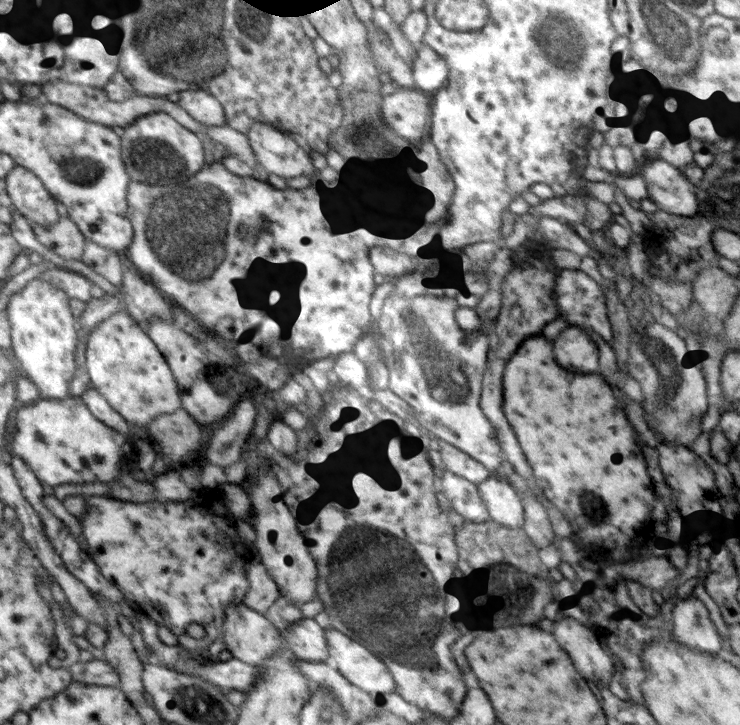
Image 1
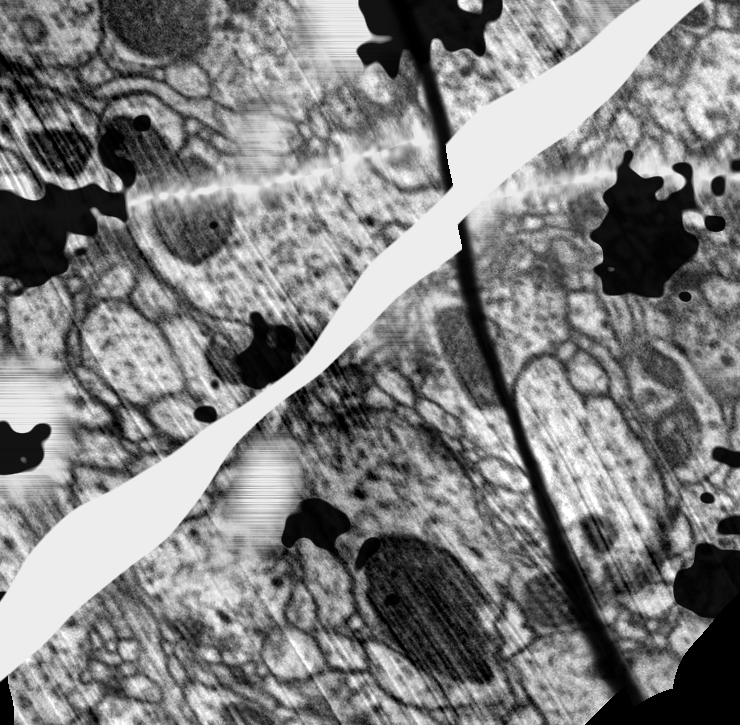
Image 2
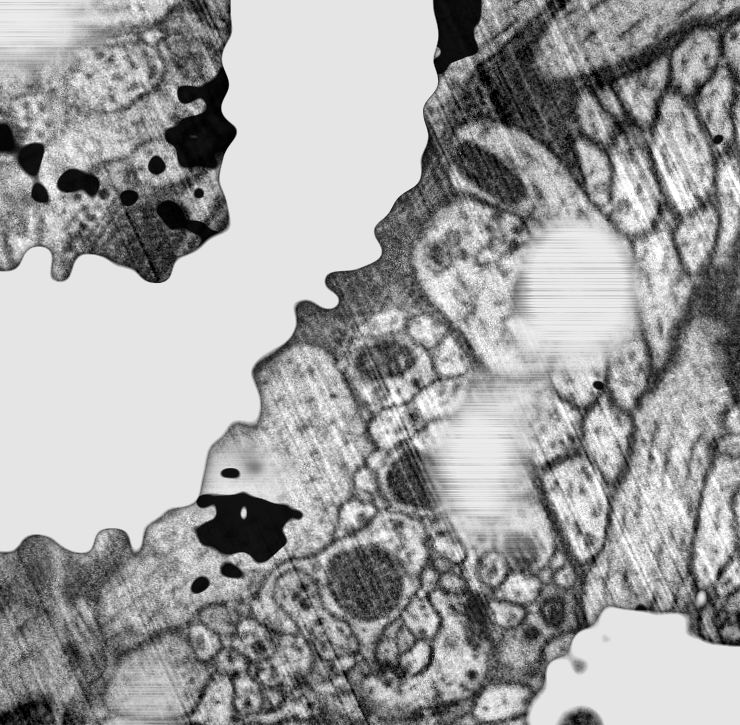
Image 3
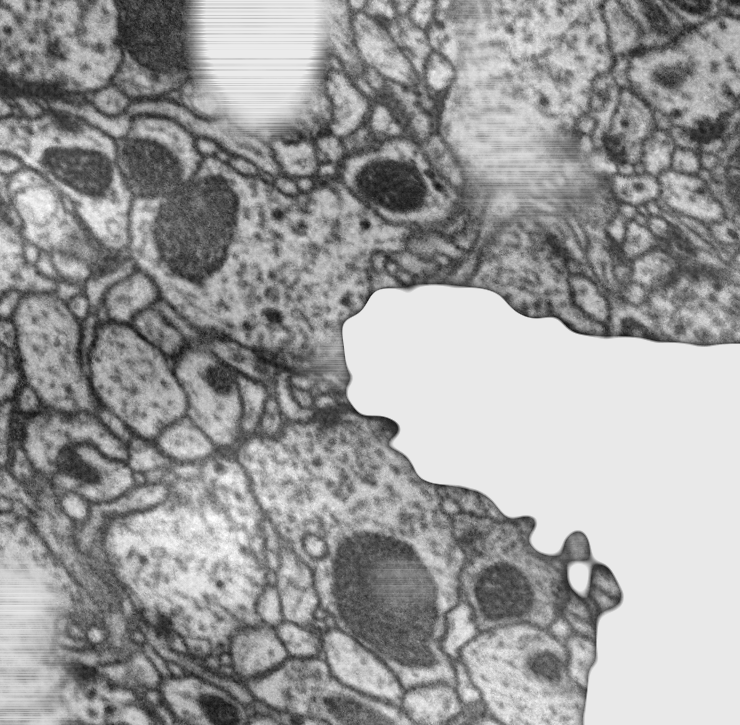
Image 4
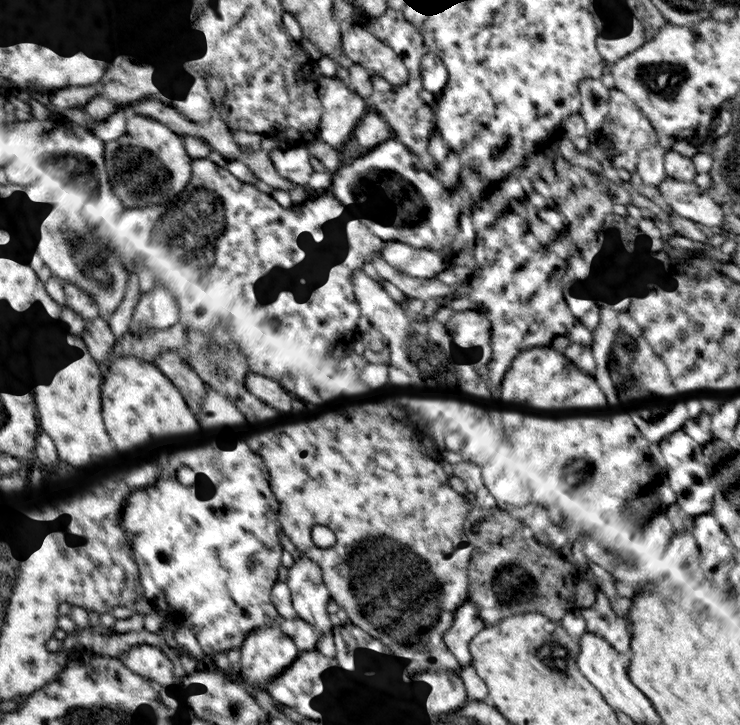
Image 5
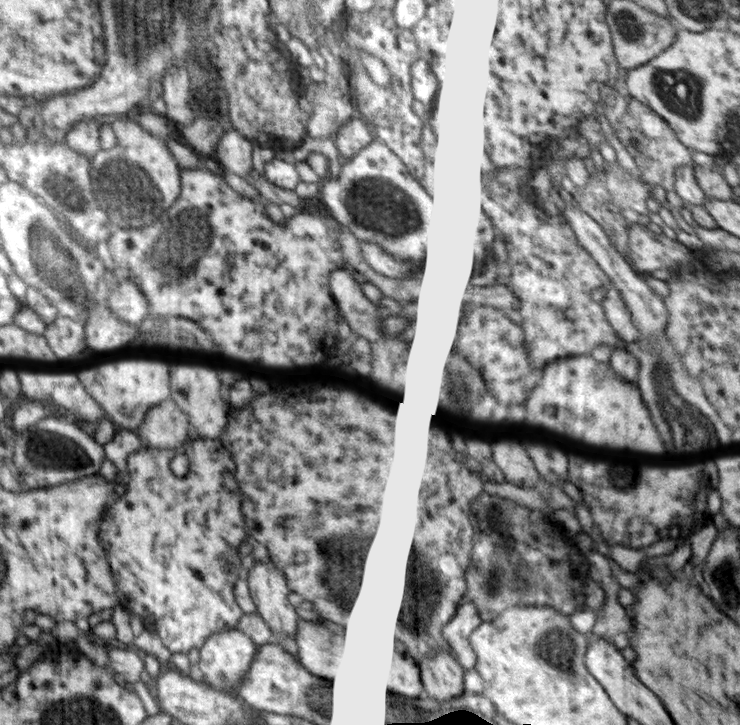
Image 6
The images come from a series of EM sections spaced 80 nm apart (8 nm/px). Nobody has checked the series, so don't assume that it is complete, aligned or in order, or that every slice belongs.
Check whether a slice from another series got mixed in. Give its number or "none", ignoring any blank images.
3

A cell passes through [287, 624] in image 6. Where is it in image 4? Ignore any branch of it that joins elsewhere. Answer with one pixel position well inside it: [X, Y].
[296, 583]

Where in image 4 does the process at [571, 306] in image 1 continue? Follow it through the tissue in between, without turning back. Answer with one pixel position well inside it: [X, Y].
[585, 293]

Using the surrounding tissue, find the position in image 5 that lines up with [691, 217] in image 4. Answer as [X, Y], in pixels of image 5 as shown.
[682, 217]

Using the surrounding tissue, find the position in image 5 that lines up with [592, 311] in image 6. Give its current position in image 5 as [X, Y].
[554, 302]

